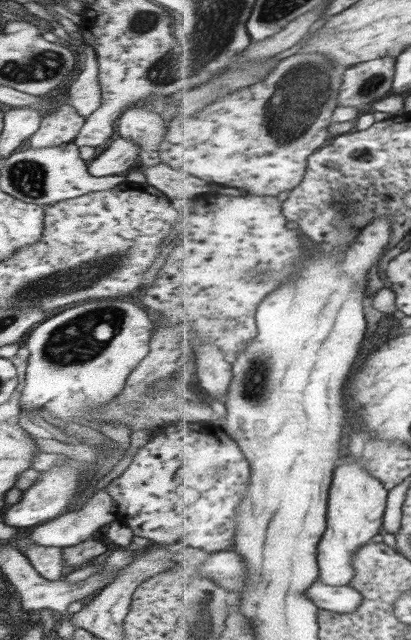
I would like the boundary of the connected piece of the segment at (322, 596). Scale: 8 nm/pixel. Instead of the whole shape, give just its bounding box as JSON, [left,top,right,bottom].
[306,580,363,614]

